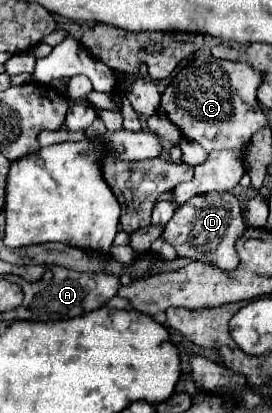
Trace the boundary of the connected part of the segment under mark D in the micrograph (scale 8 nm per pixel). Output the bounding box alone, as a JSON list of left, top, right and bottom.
[162,193,246,271]

